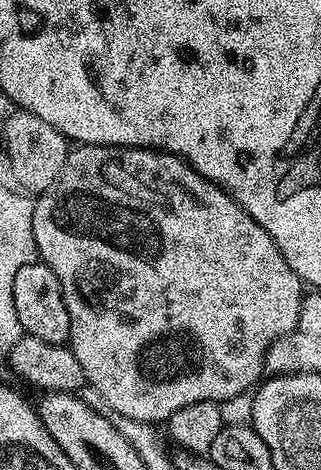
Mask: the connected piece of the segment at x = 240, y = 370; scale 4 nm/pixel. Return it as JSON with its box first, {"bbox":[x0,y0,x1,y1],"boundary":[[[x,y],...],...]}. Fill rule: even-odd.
{"bbox":[34,145,305,424],"boundary":[[[76,145],[68,153],[65,168],[59,173],[55,185],[48,193],[38,195],[34,204],[35,249],[41,261],[59,277],[71,321],[69,345],[73,356],[77,356],[77,364],[81,364],[86,385],[99,393],[100,400],[108,406],[106,409],[112,415],[120,414],[127,422],[163,424],[173,416],[173,412],[177,412],[177,408],[185,408],[185,404],[223,403],[246,395],[264,377],[267,350],[274,341],[297,326],[303,313],[305,283],[299,279],[297,272],[293,272],[293,268],[289,268],[289,264],[285,264],[285,256],[281,256],[269,232],[265,232],[265,228],[261,228],[261,224],[257,224],[257,220],[253,220],[253,216],[249,216],[249,212],[239,207],[223,189],[213,185],[208,178],[202,178],[176,154],[145,150],[138,146]]]}

